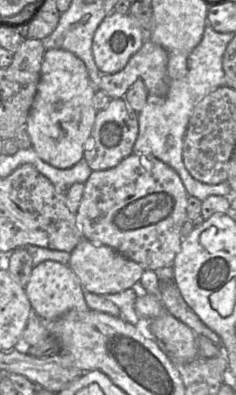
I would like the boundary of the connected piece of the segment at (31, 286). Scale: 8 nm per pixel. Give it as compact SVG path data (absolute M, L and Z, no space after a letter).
M52 260L41 262L33 268L25 292L34 312L46 320L57 319L70 310L89 310L84 298L84 288L68 264Z

